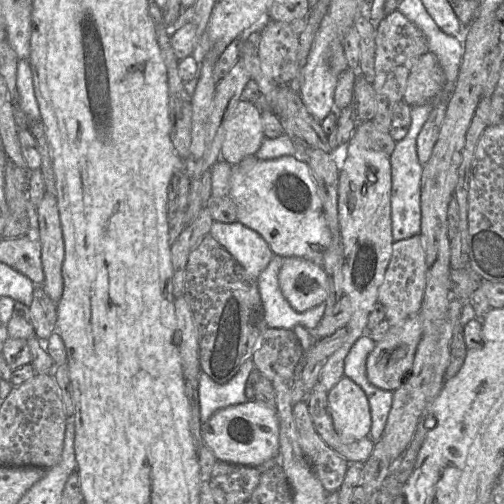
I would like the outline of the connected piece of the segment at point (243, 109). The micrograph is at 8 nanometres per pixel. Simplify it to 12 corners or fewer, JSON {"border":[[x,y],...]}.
{"border":[[240,100],[225,121],[221,159],[254,156],[265,139],[261,109]]}

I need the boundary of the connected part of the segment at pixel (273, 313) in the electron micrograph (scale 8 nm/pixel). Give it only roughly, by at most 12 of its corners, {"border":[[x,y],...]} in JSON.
{"border":[[273,255],[257,278],[266,325],[313,331],[326,304],[291,307],[279,286],[283,257]]}

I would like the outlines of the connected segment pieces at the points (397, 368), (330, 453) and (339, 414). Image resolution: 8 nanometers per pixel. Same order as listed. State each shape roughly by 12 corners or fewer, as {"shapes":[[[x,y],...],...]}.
{"shapes":[[[418,315],[390,327],[366,360],[368,381],[395,391],[422,337]],[[304,400],[292,412],[300,447],[327,493],[348,462],[319,436]],[[344,376],[327,393],[344,443],[369,436],[365,392]]]}

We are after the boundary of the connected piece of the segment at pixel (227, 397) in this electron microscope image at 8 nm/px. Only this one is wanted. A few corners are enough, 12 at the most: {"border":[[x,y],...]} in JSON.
{"border":[[246,360],[234,377],[216,383],[201,371],[198,393],[202,424],[218,410],[248,401]]}

